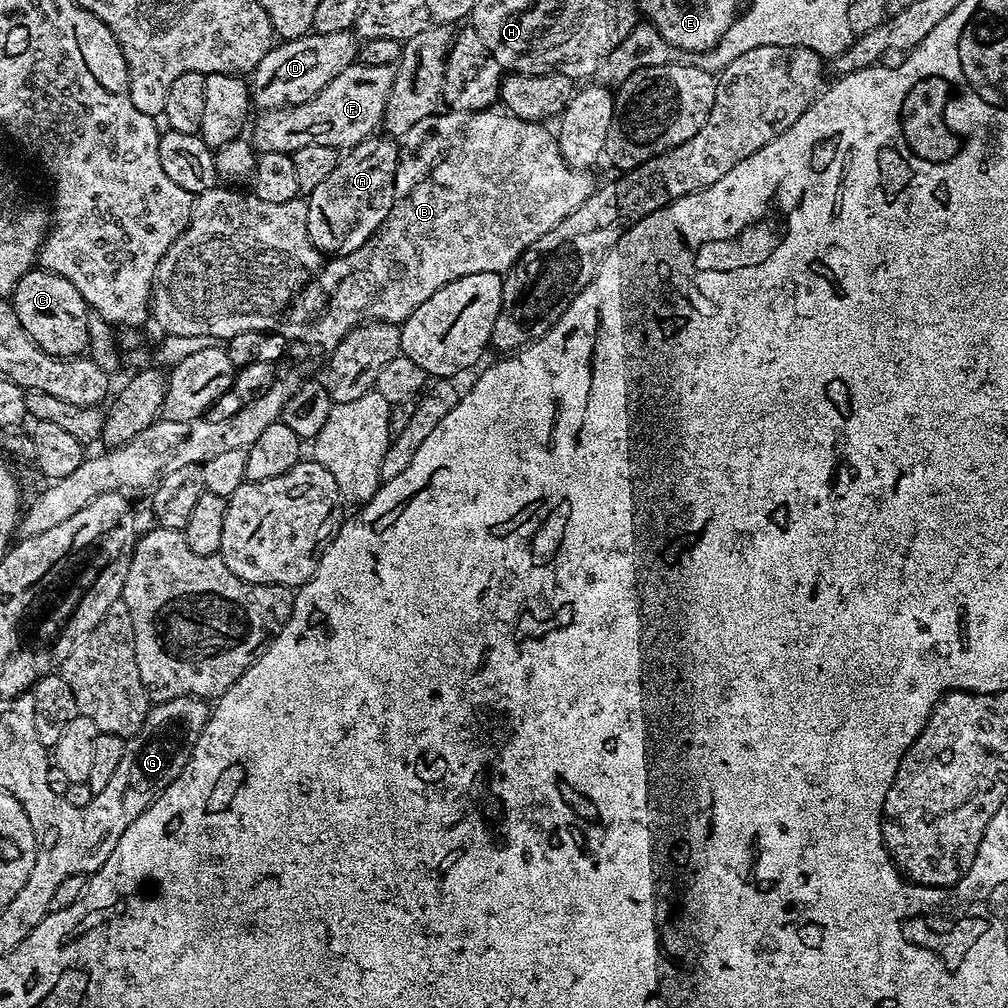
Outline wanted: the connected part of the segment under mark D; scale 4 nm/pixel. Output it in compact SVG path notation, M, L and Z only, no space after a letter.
M313 31L296 40L285 40L269 48L267 54L250 73L252 108L267 110L285 108L290 104L301 104L318 94L342 70L346 70L358 60L358 37L355 31L322 34Z

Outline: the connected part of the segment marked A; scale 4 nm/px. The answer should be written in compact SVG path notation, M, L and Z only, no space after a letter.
M387 134L367 136L360 144L347 149L341 155L338 166L314 190L307 193L306 230L310 234L310 242L319 252L329 257L345 256L362 245L367 244L384 225L384 219L390 214L392 205L396 203L398 185L396 171L400 161L400 146L393 137Z

